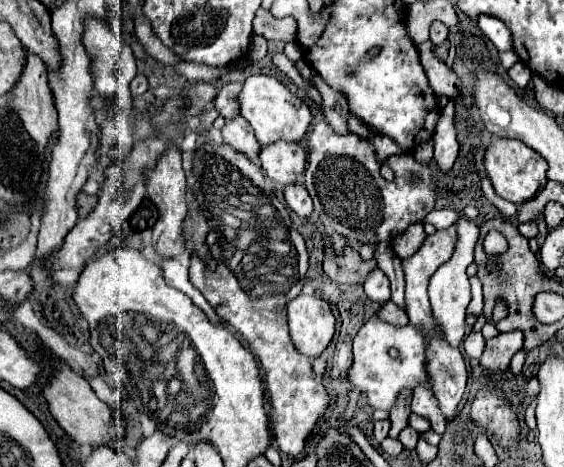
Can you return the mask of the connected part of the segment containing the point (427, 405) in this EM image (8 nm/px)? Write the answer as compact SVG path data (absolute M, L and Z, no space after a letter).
M417 387L413 391L413 403L411 403L411 411L417 415L423 415L431 421L431 429L443 437L445 433L445 417L441 415L441 411L437 411L437 399L435 395L425 389L425 387Z

